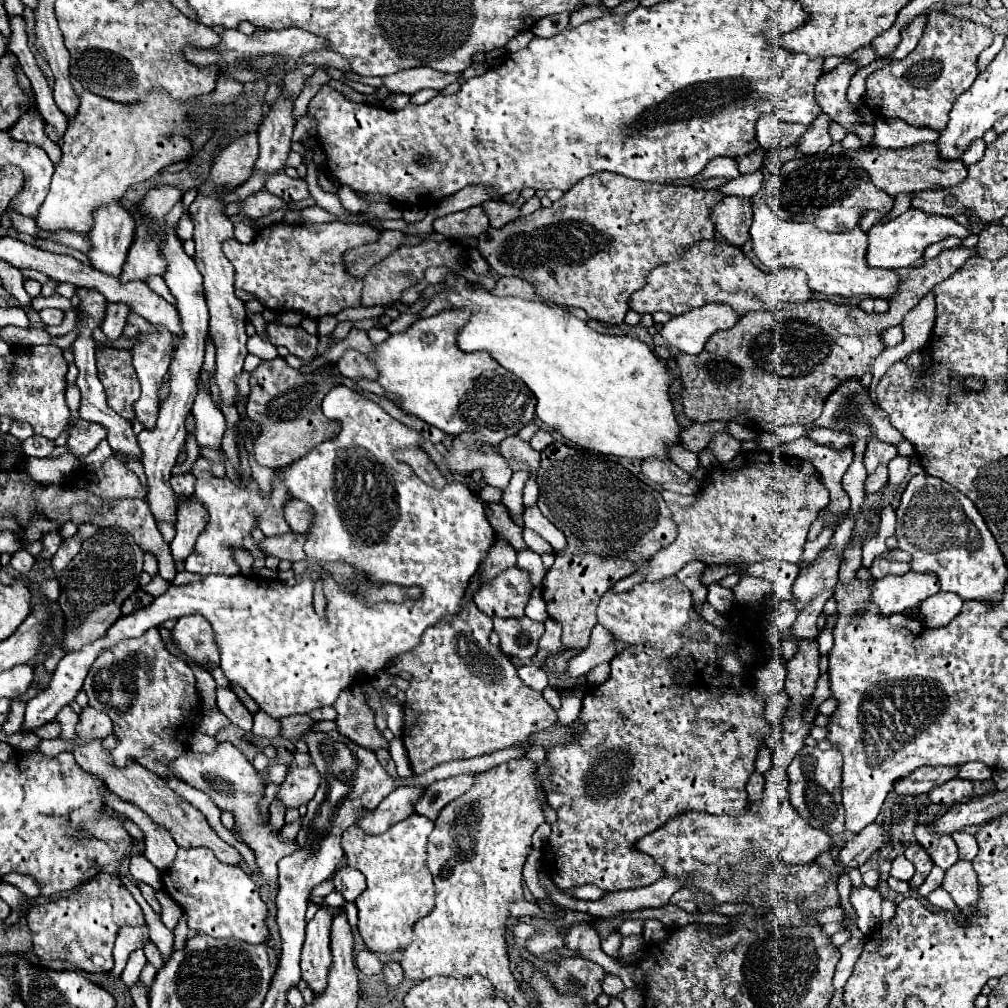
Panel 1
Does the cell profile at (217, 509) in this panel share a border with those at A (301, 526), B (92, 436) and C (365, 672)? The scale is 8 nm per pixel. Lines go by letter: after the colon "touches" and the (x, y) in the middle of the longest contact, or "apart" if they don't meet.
A: touches (285, 517)
B: apart
C: touches (285, 484)

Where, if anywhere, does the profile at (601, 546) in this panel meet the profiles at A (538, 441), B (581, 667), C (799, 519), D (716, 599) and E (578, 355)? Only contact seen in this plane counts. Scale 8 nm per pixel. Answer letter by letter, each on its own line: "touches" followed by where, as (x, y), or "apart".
A: touches (547, 446)
B: touches (589, 636)
C: touches (674, 536)
D: apart
E: touches (596, 451)

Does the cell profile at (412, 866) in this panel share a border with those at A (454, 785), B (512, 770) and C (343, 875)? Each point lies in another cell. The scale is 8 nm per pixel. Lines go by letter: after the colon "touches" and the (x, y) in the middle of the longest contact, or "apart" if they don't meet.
A: touches (425, 816)
B: touches (433, 884)
C: touches (362, 875)

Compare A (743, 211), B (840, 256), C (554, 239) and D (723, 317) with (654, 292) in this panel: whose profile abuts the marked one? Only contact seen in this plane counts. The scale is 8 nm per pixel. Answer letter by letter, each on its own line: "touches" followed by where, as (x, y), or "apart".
A: touches (731, 244)
B: touches (797, 269)
C: touches (664, 264)
D: touches (711, 302)

